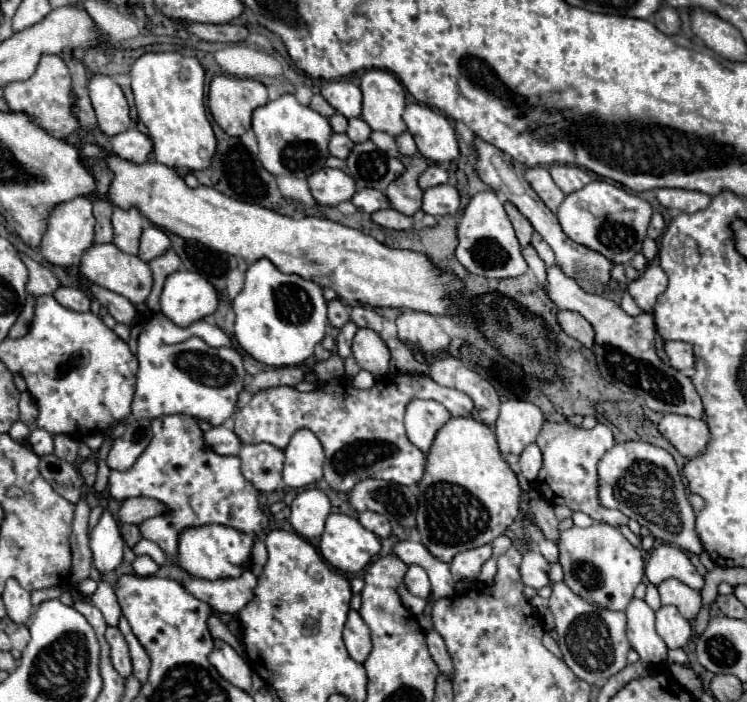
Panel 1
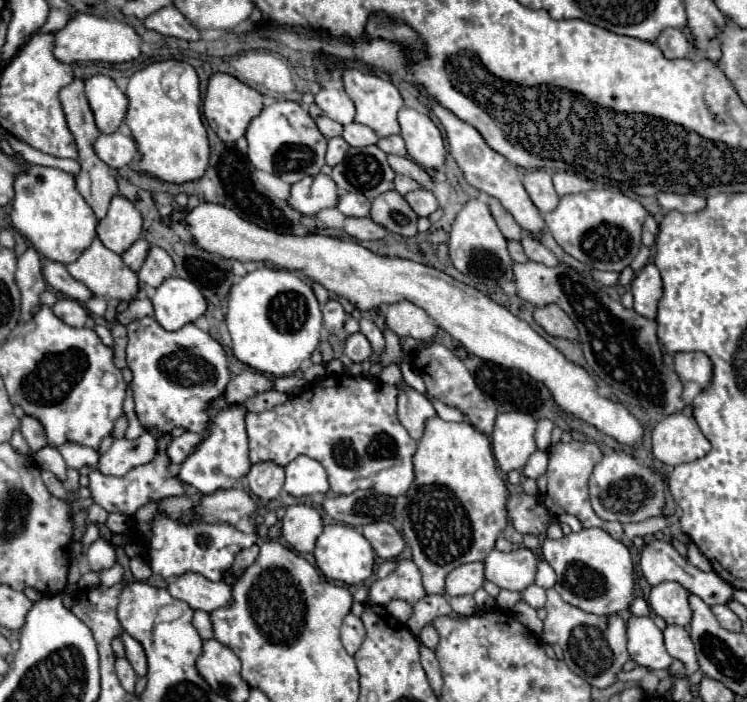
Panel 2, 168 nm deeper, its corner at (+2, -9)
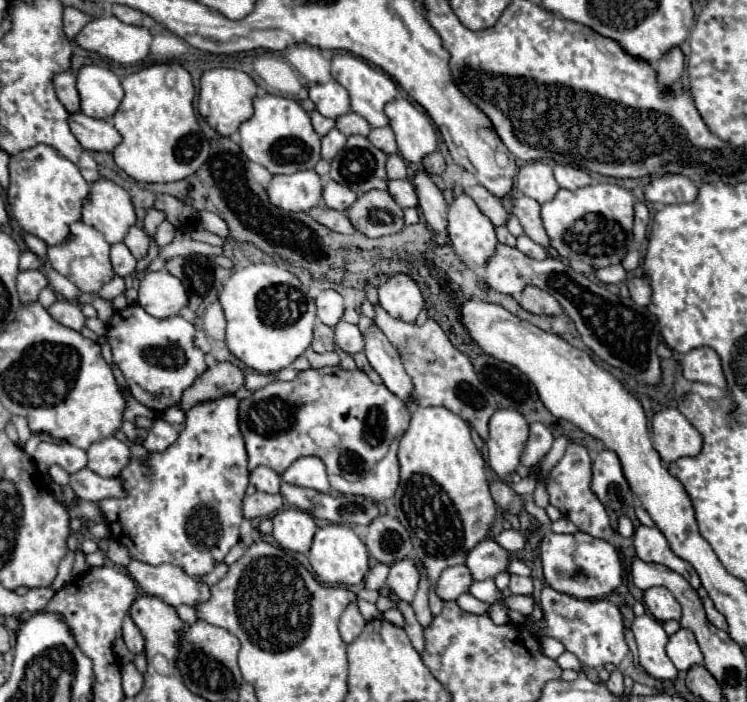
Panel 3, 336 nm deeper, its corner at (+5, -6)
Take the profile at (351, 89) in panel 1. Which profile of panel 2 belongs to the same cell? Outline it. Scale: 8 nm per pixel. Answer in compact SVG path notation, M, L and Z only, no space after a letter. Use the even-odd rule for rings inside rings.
M321 89L315 95L315 103L319 105L325 117L341 125L351 123L355 117L355 105L343 89Z

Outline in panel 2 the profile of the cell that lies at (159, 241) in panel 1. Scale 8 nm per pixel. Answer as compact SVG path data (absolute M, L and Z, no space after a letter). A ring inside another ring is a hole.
M139 239L139 241L135 241L121 257L123 257L123 261L125 261L125 265L127 265L129 269L137 271L137 269L143 265L143 261L145 261L147 251L149 251L149 243L147 243L145 239Z

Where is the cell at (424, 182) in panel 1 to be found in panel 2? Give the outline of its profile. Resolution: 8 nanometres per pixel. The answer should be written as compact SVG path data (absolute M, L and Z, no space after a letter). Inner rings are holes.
M395 175L395 191L401 193L401 195L407 195L409 191L415 191L415 189L421 189L417 181L413 181L411 177L405 177L405 175Z

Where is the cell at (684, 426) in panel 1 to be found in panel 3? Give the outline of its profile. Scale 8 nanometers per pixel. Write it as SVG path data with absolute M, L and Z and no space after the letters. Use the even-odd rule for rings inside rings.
M664 408L652 418L652 444L660 460L670 464L682 456L698 456L702 436L680 410Z

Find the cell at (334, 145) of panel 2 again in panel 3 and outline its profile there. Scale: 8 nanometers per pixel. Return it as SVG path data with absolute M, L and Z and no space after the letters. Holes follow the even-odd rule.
M332 130L332 132L328 132L324 138L322 138L322 158L324 160L332 160L338 152L340 152L340 148L346 144L346 136L340 132L340 130Z

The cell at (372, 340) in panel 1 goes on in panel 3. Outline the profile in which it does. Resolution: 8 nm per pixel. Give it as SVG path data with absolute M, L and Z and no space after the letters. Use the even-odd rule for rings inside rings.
M340 320L334 328L334 336L336 336L336 344L348 354L356 354L356 352L364 350L364 338L362 338L358 326L354 326L354 324Z

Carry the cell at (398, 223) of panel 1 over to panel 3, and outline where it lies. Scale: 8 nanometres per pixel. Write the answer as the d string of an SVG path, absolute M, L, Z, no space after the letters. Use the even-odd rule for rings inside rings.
M318 208L310 210L310 214L320 222L324 224L326 228L334 230L334 232L340 232L340 234L356 234L356 228L354 224L350 222L348 214L346 212L338 212L338 210L326 210L326 212L320 212Z

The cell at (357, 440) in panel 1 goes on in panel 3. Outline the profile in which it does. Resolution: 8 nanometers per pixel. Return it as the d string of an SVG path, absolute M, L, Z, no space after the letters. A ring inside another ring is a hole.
M340 366L318 370L310 368L300 372L292 382L274 380L256 390L252 398L242 400L238 412L248 452L248 470L264 464L282 474L302 454L314 454L324 460L330 484L340 494L358 494L382 502L392 498L400 484L398 458L390 454L394 454L392 442L408 430L411 415L398 396L388 392L384 384L374 384L362 370L344 370Z

